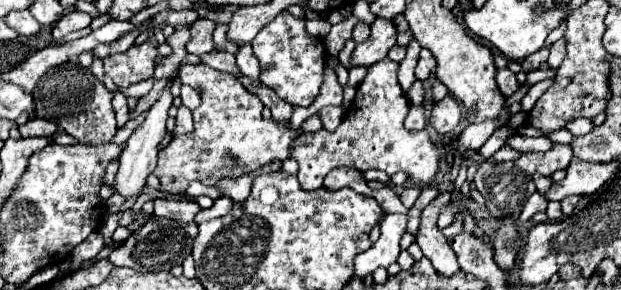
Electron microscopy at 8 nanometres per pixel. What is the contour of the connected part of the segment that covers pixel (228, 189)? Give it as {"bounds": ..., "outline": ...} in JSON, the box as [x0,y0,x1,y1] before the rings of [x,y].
{"bounds":[218,174,258,202],"outline":[[[246,174],[240,178],[222,178],[218,182],[218,188],[222,188],[224,196],[232,198],[234,202],[244,202],[250,196],[250,188],[252,188],[252,182],[256,176],[258,174]]]}

